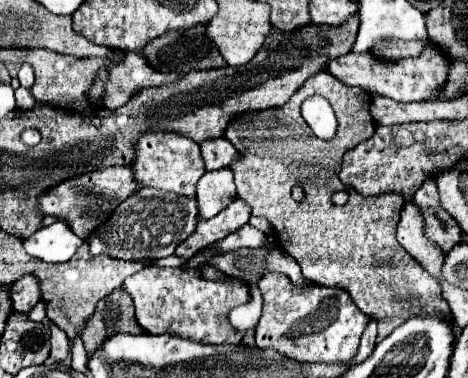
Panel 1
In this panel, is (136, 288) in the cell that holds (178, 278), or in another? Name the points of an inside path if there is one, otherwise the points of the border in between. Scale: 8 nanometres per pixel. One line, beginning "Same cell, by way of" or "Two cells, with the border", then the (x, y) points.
Same cell, by way of (155, 284)

